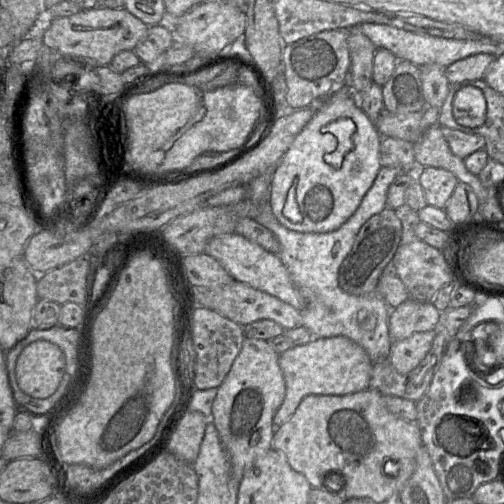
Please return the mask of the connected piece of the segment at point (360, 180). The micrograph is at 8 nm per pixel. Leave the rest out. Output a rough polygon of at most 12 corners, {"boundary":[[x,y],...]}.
{"boundary":[[347,84],[273,169],[283,226],[338,229],[382,166]]}

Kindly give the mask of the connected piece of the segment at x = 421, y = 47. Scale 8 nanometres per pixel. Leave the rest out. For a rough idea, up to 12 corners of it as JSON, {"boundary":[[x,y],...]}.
{"boundary":[[386,24],[359,30],[376,48],[419,67],[447,67],[495,42],[434,37]]}

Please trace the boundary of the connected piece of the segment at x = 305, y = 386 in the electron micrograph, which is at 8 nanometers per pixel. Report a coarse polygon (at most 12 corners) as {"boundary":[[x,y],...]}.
{"boundary":[[346,336],[313,338],[279,355],[287,421],[308,395],[369,388],[373,366]]}

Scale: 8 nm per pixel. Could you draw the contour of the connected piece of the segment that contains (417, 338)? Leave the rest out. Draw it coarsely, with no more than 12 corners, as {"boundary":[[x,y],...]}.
{"boundary":[[436,330],[393,341],[389,360],[400,374],[415,369]]}

